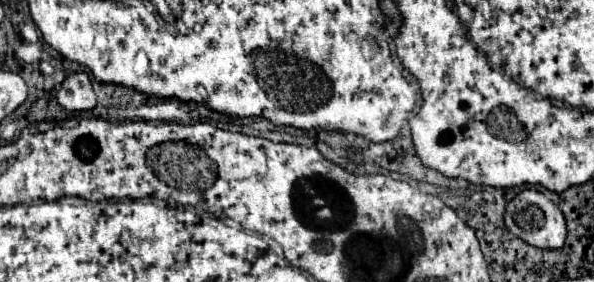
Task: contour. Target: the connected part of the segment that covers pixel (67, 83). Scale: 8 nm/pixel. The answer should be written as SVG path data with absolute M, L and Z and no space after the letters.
M85 71L71 73L57 91L57 101L67 111L89 111L95 107L95 93Z

